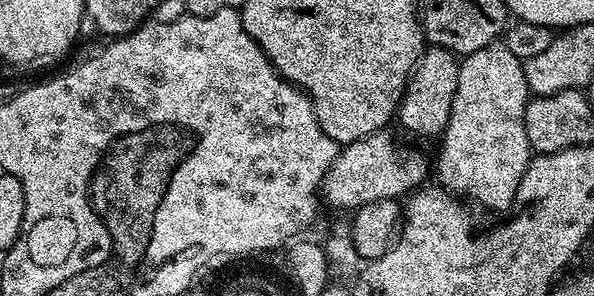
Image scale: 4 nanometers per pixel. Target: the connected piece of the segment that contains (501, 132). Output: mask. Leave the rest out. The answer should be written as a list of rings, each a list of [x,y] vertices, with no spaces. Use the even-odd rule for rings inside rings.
[[[504,44],[484,46],[479,48],[479,52],[471,52],[460,59],[459,84],[455,88],[455,100],[451,104],[451,116],[447,120],[444,131],[439,138],[439,141],[441,141],[441,151],[437,154],[437,162],[435,158],[435,174],[441,177],[440,185],[444,189],[452,192],[454,195],[460,196],[462,199],[468,200],[470,203],[472,203],[471,201],[478,202],[479,205],[486,206],[489,210],[505,210],[509,205],[512,207],[516,203],[517,189],[531,161],[527,128],[525,127],[525,109],[530,97],[529,85],[527,84],[527,76],[525,75],[522,59],[517,58],[515,52],[511,52]]]

